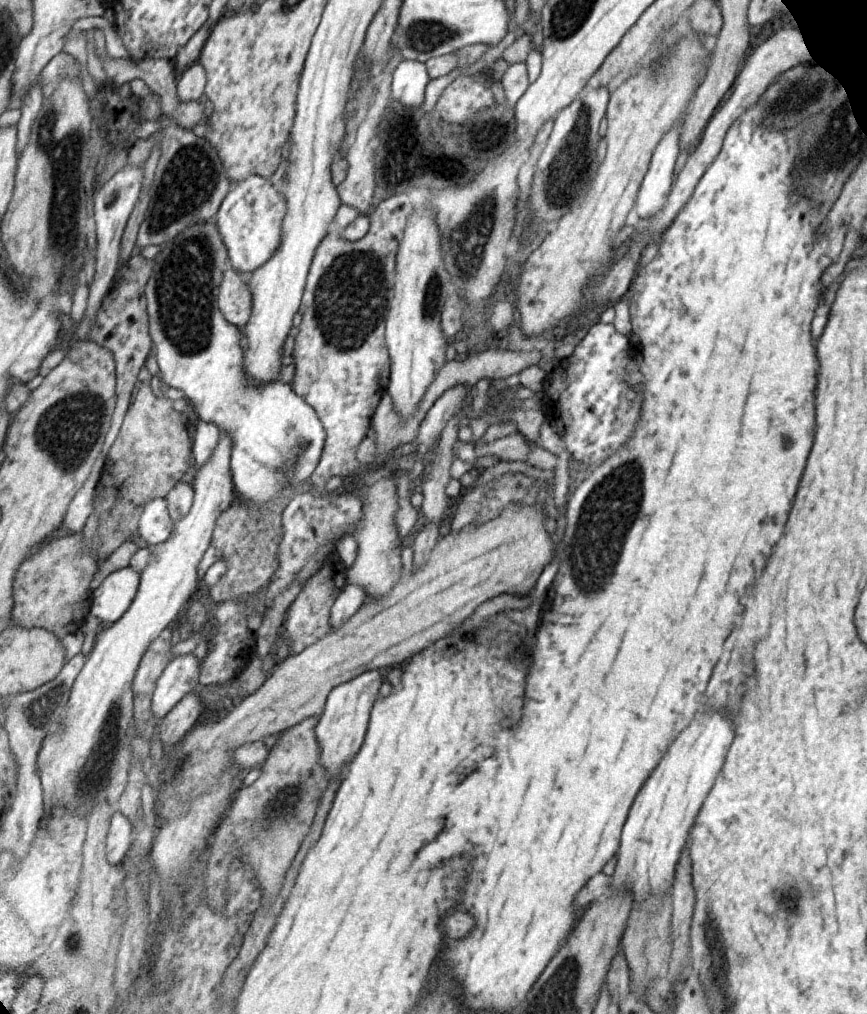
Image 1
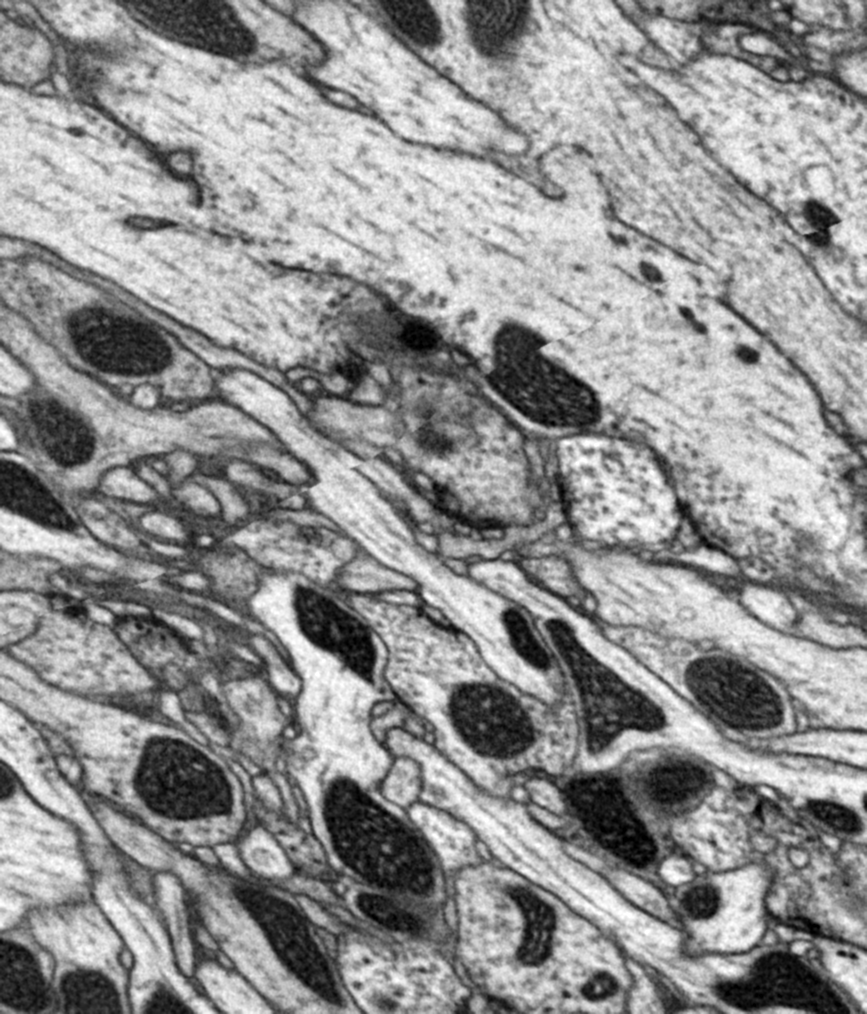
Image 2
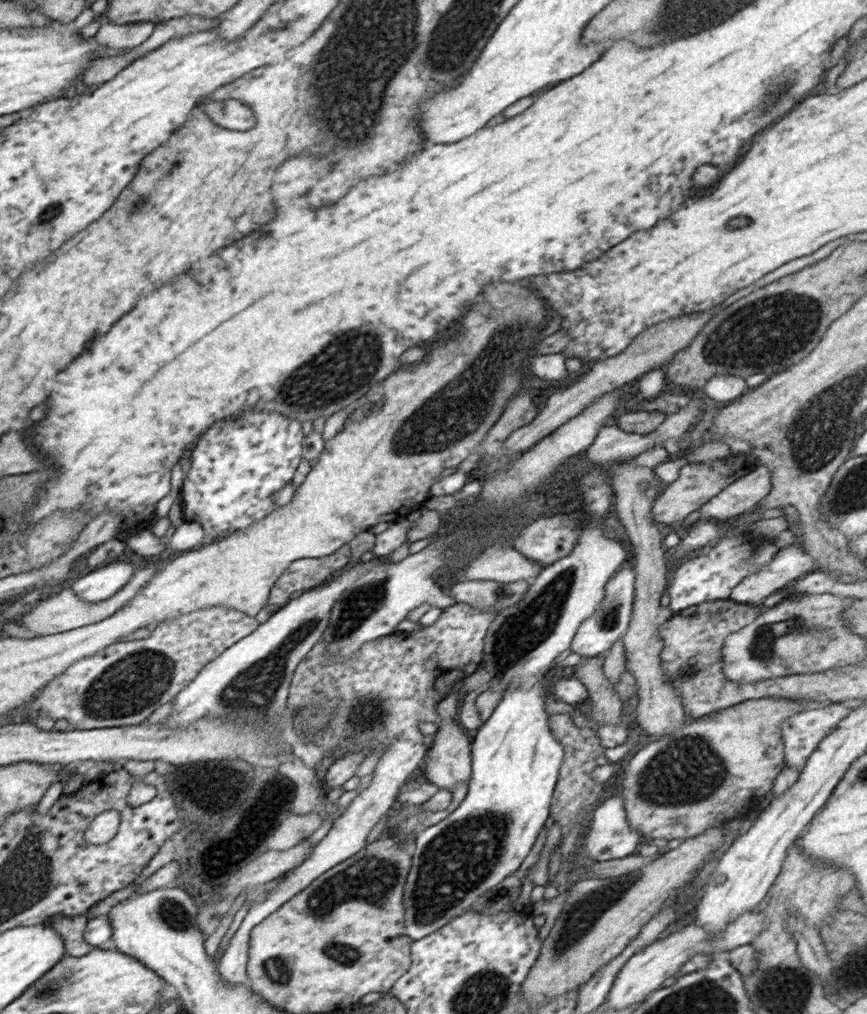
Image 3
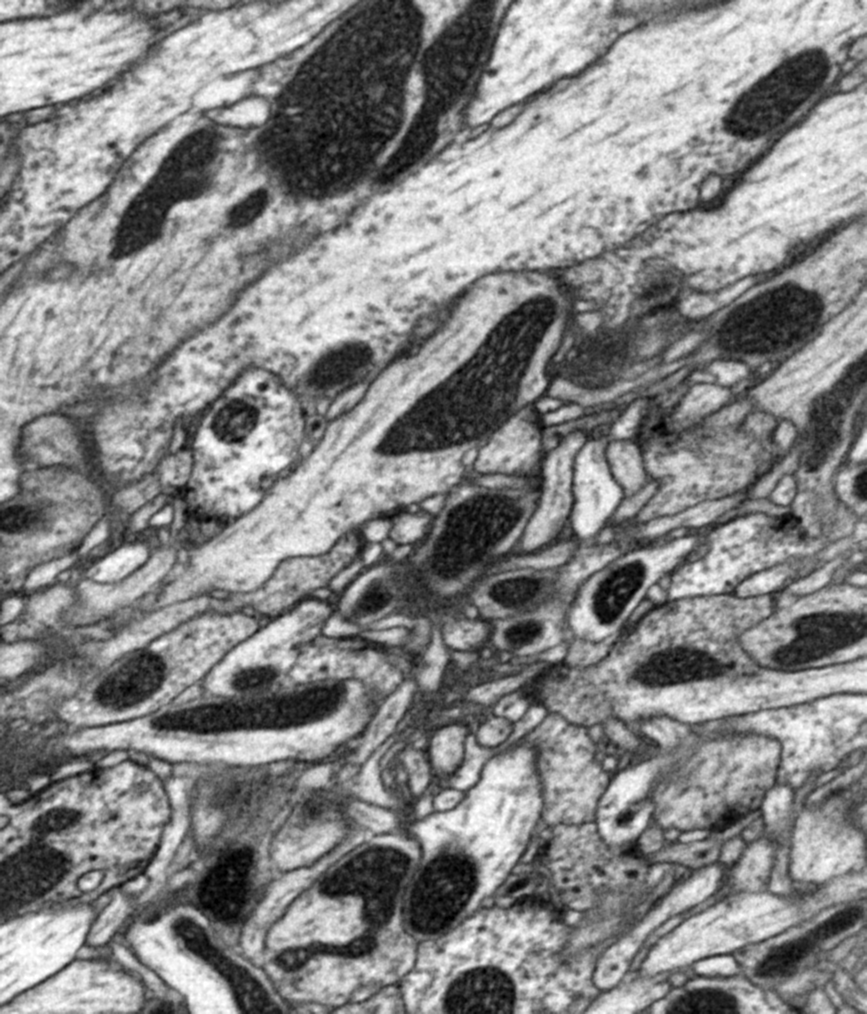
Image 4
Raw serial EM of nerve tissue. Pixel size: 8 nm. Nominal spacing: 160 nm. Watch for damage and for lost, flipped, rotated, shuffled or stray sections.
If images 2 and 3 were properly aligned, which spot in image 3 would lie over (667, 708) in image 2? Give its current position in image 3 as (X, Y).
(192, 705)

